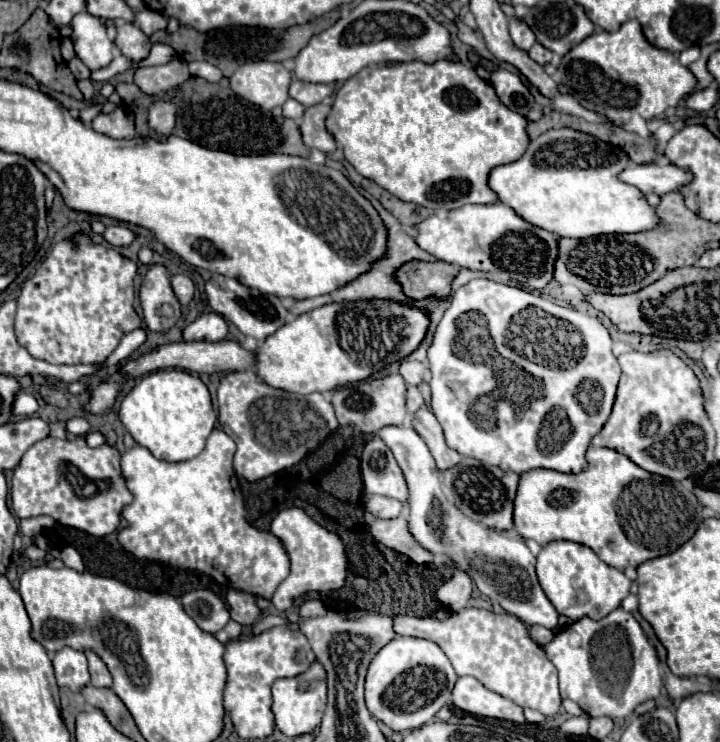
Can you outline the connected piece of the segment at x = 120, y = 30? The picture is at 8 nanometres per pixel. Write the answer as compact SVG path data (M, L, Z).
M122 24L116 28L116 46L120 52L130 60L142 60L150 52L150 40L148 36L136 26L136 24Z

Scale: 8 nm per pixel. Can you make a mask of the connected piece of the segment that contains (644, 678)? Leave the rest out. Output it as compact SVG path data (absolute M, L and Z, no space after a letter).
M616 608L602 620L592 620L592 618L576 620L574 624L562 628L554 636L554 640L544 646L544 652L552 660L552 664L558 668L562 698L572 698L592 718L598 718L598 716L624 718L630 712L634 712L638 704L650 698L658 698L662 690L656 650L650 646L638 620L630 612L624 612L622 608Z

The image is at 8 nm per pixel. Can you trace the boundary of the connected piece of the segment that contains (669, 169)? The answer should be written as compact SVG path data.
M628 164L628 168L624 168L620 172L620 180L640 188L640 192L644 194L666 194L672 190L678 190L682 184L690 182L690 172L674 166L674 164L666 164L666 166L656 166L656 164Z

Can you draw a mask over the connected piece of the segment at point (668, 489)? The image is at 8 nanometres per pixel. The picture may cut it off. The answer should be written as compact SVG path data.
M590 446L586 450L586 460L588 460L588 468L580 474L562 474L562 472L556 472L556 470L528 470L524 474L520 474L520 482L518 482L518 490L516 490L516 500L514 500L514 528L516 532L522 536L522 538L532 538L536 540L540 546L552 542L552 540L570 540L570 542L578 542L578 544L584 544L588 548L592 548L596 552L596 556L606 562L608 566L614 566L614 568L626 568L626 566L638 566L646 560L652 560L648 558L646 552L632 552L630 558L634 560L628 560L626 558L626 548L678 548L682 546L688 538L692 538L692 534L696 532L696 526L702 522L702 506L698 504L696 496L692 492L688 492L684 486L680 484L674 484L672 480L668 478L662 478L662 476L656 476L656 474L650 474L642 468L638 468L632 460L628 460L624 454L616 452L616 450L610 450L610 448L596 448L596 446Z

